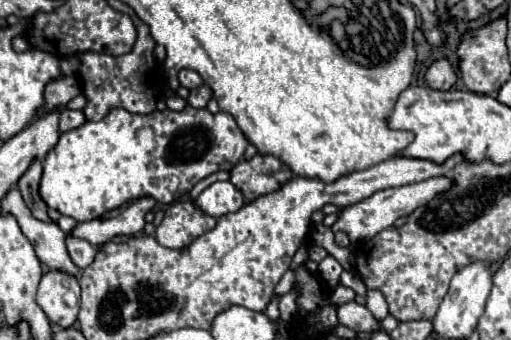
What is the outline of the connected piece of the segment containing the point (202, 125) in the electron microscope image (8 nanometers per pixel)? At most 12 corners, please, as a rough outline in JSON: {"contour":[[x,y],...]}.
{"contour":[[112,109],[60,135],[40,195],[82,221],[174,203],[248,141],[226,111]]}

